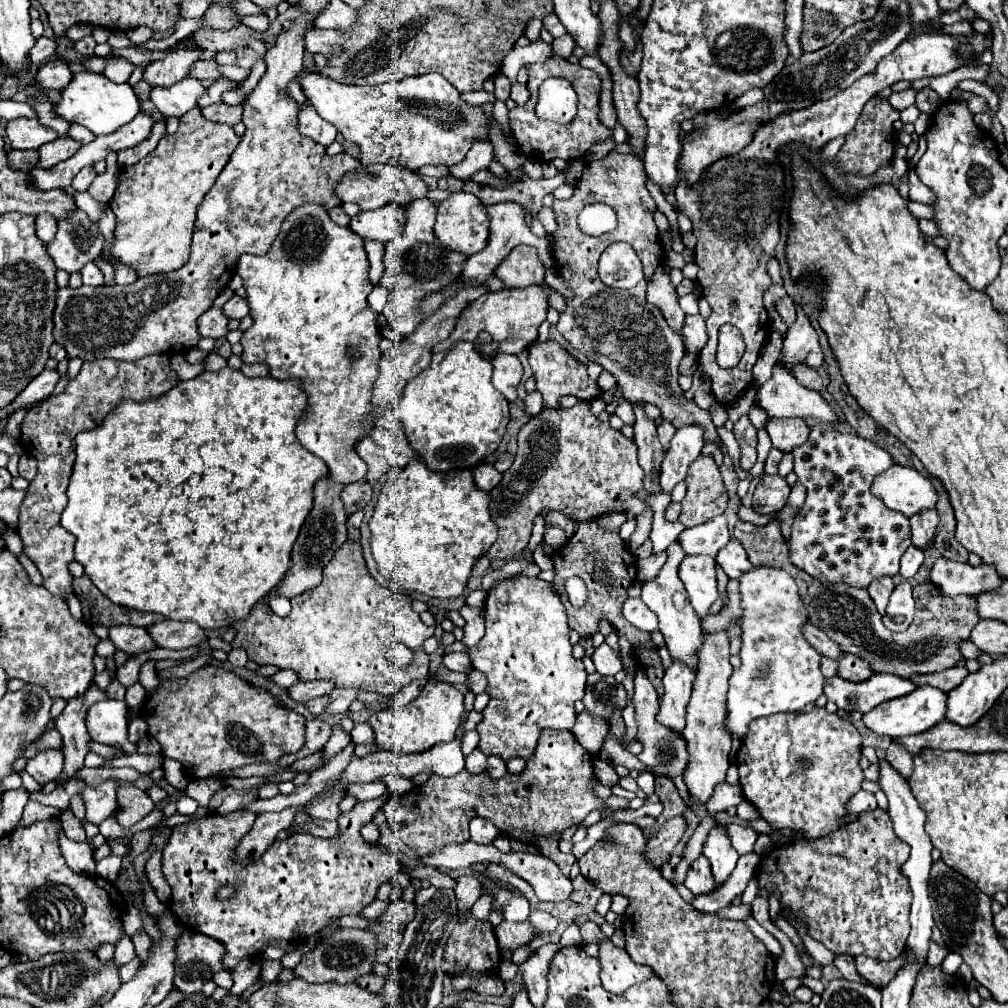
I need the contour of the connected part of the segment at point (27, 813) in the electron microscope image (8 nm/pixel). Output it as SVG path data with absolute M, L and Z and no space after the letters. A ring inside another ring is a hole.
M30 800L24 808L24 816L22 816L22 822L20 826L24 824L32 824L32 822L38 822L38 820L46 820L46 818L58 818L60 810L58 808L52 808L52 806L44 806L36 800Z

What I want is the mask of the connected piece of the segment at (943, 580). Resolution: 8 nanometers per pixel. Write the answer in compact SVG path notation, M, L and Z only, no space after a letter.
M938 558L930 580L950 596L958 594L984 594L984 592L994 592L1000 588L1002 578L998 576L996 568L992 564L980 564L980 566L970 566L946 558Z

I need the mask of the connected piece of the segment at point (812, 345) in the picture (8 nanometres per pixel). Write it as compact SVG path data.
M798 308L794 326L790 326L784 336L784 346L782 346L780 358L782 358L782 366L788 366L790 372L794 370L794 366L798 366L798 362L806 362L806 366L810 366L810 368L822 366L824 356L822 356L822 348L818 344L818 334L810 326L808 318L804 316L804 312L800 308Z

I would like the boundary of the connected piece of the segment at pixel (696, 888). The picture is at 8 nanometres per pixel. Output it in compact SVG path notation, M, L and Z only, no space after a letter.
M700 856L692 862L690 870L686 872L684 878L684 886L694 894L710 894L712 890L716 890L714 886L714 876L710 874L710 862L706 856Z

